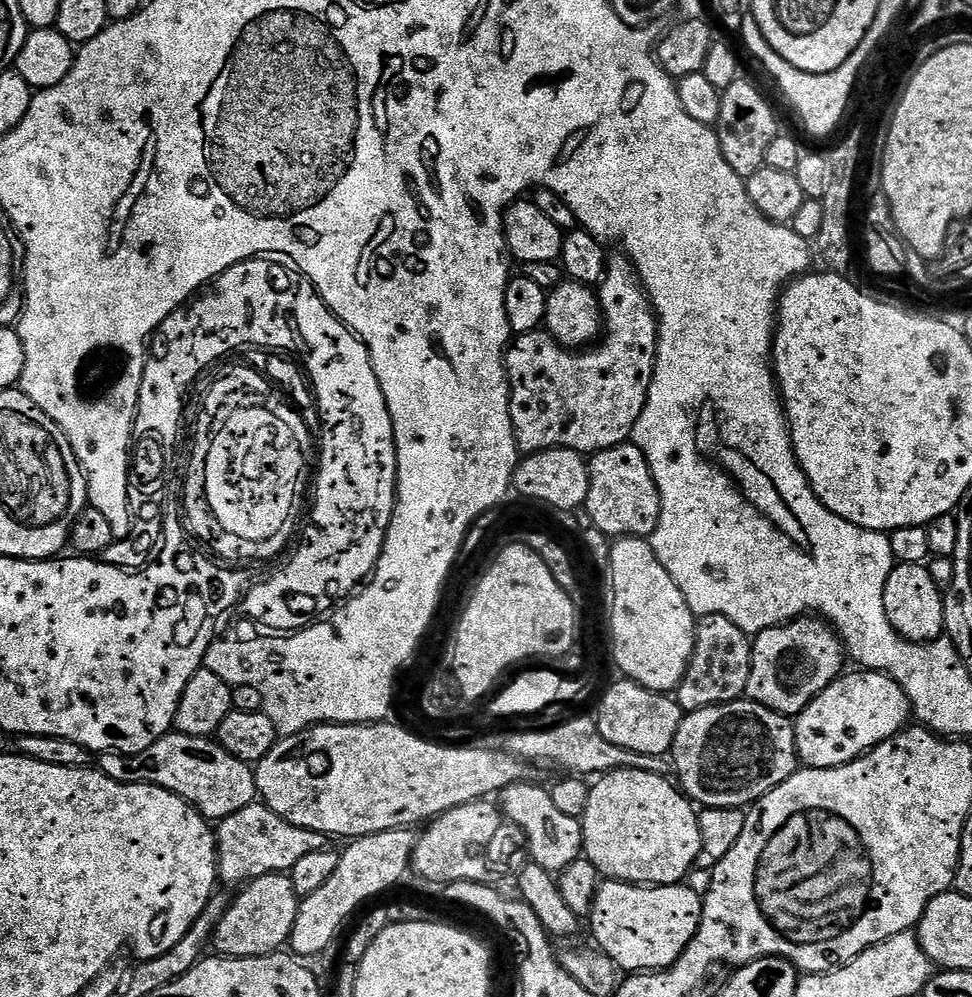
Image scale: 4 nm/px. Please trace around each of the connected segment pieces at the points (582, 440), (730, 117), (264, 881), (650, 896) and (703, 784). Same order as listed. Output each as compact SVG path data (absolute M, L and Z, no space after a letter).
M619 255L609 259L608 273L598 285L600 306L606 317L602 329L604 337L599 343L587 350L564 348L546 330L517 335L509 343L506 367L510 385L510 418L512 429L516 431L516 447L521 453L565 448L581 454L595 454L625 443L632 435L634 422L638 422L648 401L648 391L656 369L660 321L652 309L652 301L644 290L639 272L627 255Z
M747 78L735 80L732 85L723 89L720 101L722 114L718 135L722 154L726 162L730 162L730 170L745 178L758 174L758 170L766 167L766 152L770 150L770 142L774 142L778 134L775 110L768 105L767 98Z
M277 874L275 876L263 876L251 881L243 889L244 893L236 901L227 905L224 916L214 929L215 951L225 958L238 956L265 956L271 952L279 952L289 943L292 935L292 927L296 921L296 915L300 909L301 897L297 896L292 885L291 875Z
M605 879L590 917L595 947L628 974L669 968L695 938L703 909L702 897L683 883L641 886Z
M741 698L729 704L687 713L672 743L670 760L674 765L674 772L676 768L680 775L679 787L689 800L704 808L747 809L770 790L786 782L786 778L790 778L798 770L796 730L789 717L753 700Z

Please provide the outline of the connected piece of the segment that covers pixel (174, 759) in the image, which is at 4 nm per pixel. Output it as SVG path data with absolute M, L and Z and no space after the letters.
M173 730L138 754L123 756L121 752L106 752L99 760L99 771L114 778L114 782L153 784L170 790L209 822L219 822L230 814L238 814L238 810L250 806L258 796L253 765L234 758L234 754L227 752L219 742L206 736L187 736Z

